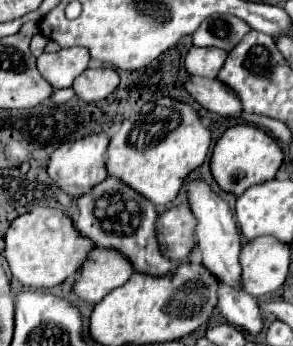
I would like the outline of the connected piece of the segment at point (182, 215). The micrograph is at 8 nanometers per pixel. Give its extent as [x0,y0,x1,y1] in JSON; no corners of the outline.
[157,202,197,262]

